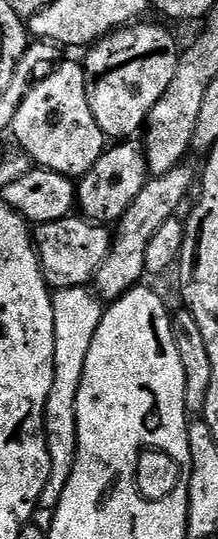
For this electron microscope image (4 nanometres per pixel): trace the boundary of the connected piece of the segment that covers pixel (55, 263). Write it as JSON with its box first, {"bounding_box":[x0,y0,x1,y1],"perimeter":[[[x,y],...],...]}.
{"bounding_box":[33,216,113,291],"perimeter":[[[72,216],[35,226],[33,237],[35,251],[47,285],[52,291],[56,291],[78,286],[90,287],[98,270],[102,268],[110,254],[113,234],[102,222],[93,222],[90,218],[82,216]]]}

